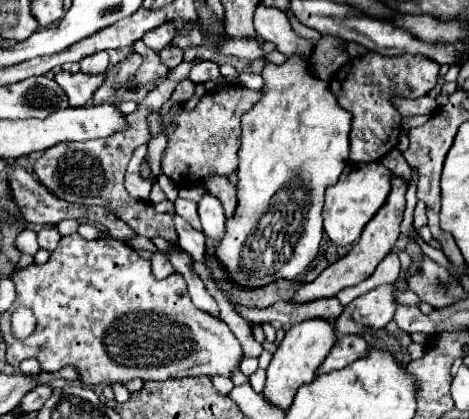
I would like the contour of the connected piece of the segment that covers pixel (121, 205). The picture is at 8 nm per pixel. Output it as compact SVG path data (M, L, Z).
M195 59L193 63L181 63L169 75L165 81L161 81L155 89L147 93L147 97L141 101L139 109L127 117L129 129L115 133L107 139L93 139L93 141L81 141L81 143L59 143L57 147L51 147L41 155L41 159L35 163L35 173L39 181L59 199L65 199L69 203L81 203L81 205L103 205L111 213L115 213L121 221L131 225L139 235L143 237L163 237L165 241L177 241L177 231L173 227L171 213L157 213L151 203L133 199L127 189L123 187L123 175L127 169L127 163L141 143L149 143L153 139L149 129L149 113L159 111L165 101L169 101L175 85L189 75L191 67L195 63L201 63L203 59Z

